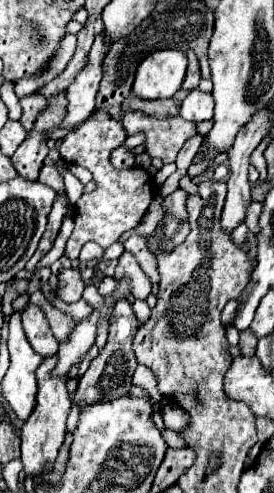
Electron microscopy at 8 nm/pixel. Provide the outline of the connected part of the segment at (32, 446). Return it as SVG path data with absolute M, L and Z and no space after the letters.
M57 355L45 357L43 363L37 369L37 383L39 383L39 393L37 393L37 405L31 413L31 417L23 425L23 437L21 437L21 463L27 475L41 475L43 465L47 461L55 461L63 439L65 439L65 421L71 409L71 397L67 391L67 375L53 375L53 369L57 365Z

